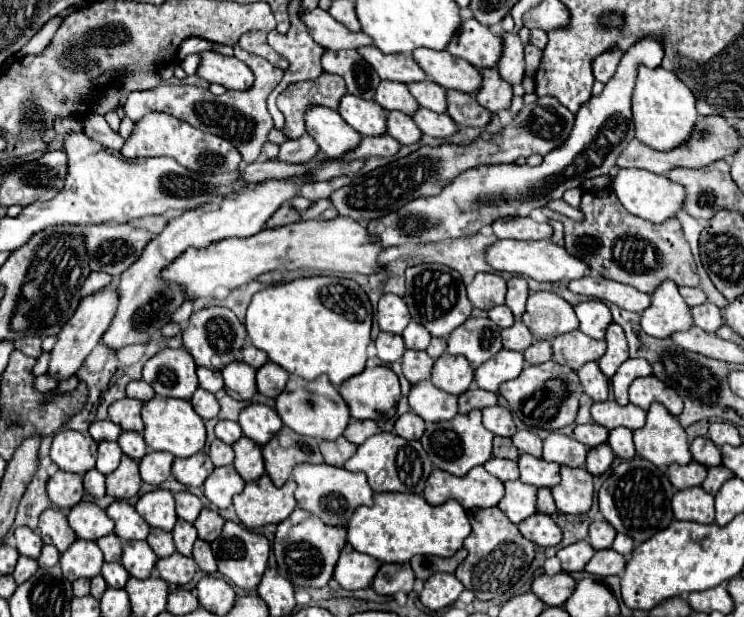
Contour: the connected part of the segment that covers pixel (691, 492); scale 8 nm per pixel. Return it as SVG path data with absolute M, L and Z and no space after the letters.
M701 486L679 490L673 496L673 512L677 520L691 520L699 524L711 524L715 518L713 510L713 496L703 492Z

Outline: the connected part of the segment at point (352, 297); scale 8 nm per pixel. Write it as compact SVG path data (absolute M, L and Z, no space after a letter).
M317 276L267 286L257 292L247 308L245 328L253 346L263 350L271 362L289 374L297 374L305 380L327 374L331 384L339 388L345 380L365 370L371 320L371 302L357 282Z

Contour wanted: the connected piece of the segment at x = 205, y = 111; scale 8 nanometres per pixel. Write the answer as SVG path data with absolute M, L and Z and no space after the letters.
M235 46L233 50L235 50L235 56L239 60L243 60L255 72L255 84L249 90L243 90L243 92L227 90L223 96L215 96L209 90L201 90L201 88L195 88L195 86L161 84L153 90L131 92L125 106L123 106L125 116L131 118L133 122L139 122L149 112L171 114L177 120L183 120L183 122L187 122L187 124L191 124L199 130L205 130L205 132L211 132L215 136L227 138L241 152L243 162L247 162L247 164L255 162L261 154L261 148L267 140L269 130L273 128L273 120L267 112L267 96L275 90L275 86L283 78L283 70L275 68L265 58L259 58L255 54L249 54L249 52L241 50L239 46Z

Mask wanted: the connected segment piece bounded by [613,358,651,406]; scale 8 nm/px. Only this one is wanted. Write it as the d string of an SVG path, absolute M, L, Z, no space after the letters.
M629 358L625 360L617 374L613 376L613 392L615 392L615 402L625 406L629 404L629 394L627 394L627 388L631 386L631 382L635 378L643 378L643 376L649 376L651 374L651 364L647 364L647 360L643 358Z

